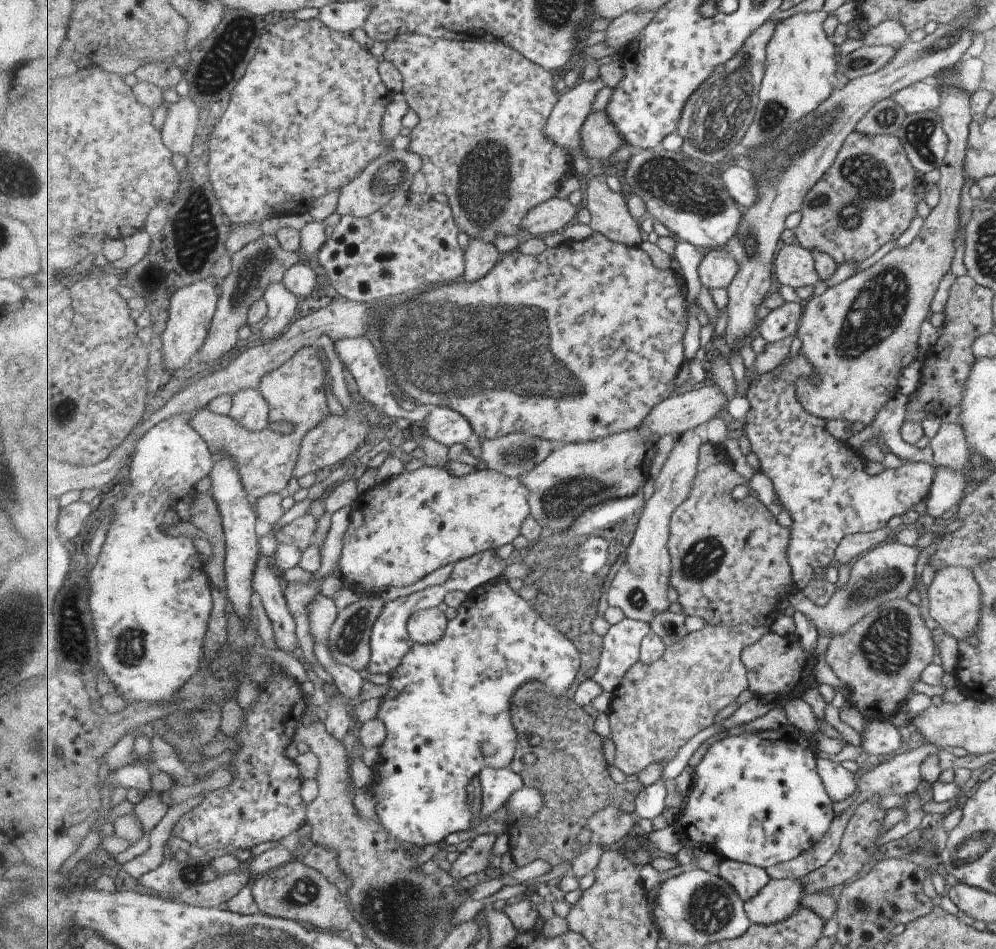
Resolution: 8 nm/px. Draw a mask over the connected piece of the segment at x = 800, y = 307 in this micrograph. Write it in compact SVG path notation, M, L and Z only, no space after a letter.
M787 302L774 309L760 326L761 334L768 343L780 342L798 335L805 313L804 302Z

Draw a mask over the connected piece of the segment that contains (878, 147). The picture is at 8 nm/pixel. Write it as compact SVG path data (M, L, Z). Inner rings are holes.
M852 131L832 166L807 194L803 221L795 230L799 242L809 250L828 253L836 264L870 258L908 228L921 199L912 190L916 178L918 171L895 134L869 137Z

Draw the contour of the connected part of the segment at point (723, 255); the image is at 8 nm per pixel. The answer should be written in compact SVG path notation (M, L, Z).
M714 249L705 256L699 268L704 286L724 288L731 286L738 276L740 263L728 249Z

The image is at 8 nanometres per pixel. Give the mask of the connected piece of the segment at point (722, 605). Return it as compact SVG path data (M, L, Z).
M710 440L703 444L699 471L690 496L673 514L669 544L673 556L671 586L678 592L678 601L686 616L699 616L708 625L771 626L775 618L782 613L780 601L786 597L790 599L798 592L788 558L792 530L778 522L778 518L761 498L752 495L743 500L734 498L732 492L742 484L747 486L748 480L730 460L718 458L716 452L718 450Z

